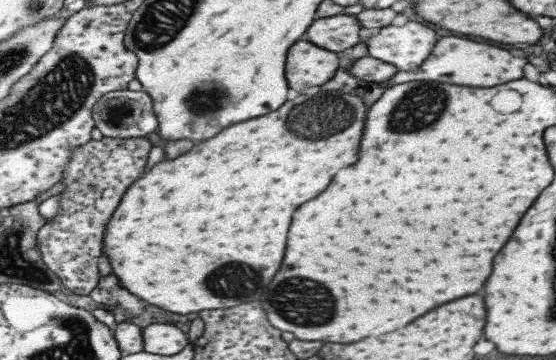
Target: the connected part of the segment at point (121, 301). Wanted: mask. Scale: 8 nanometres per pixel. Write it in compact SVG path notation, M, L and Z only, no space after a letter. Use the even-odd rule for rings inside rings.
M111 273L99 278L88 295L95 303L102 303L107 309L114 307L124 309L126 320L144 312L142 309L146 306L140 299L129 295L125 289L121 289L118 279Z

